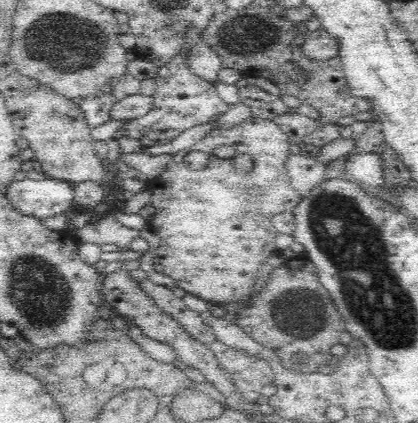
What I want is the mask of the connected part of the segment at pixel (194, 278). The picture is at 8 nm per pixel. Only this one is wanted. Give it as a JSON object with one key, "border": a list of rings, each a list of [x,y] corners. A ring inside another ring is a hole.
{"border":[[[252,117],[229,129],[220,128],[211,132],[187,150],[208,153],[209,163],[204,169],[190,170],[184,165],[186,150],[172,154],[172,161],[168,163],[166,171],[147,181],[155,215],[147,221],[145,228],[158,234],[160,238],[154,264],[157,269],[172,278],[177,287],[182,287],[186,293],[196,295],[210,305],[223,305],[244,299],[252,291],[262,265],[269,257],[280,255],[275,244],[277,233],[272,225],[272,217],[282,212],[292,212],[302,199],[292,187],[285,166],[291,145],[292,137],[273,121]],[[219,145],[230,145],[236,155],[248,155],[253,163],[252,169],[234,169],[233,155],[229,158],[216,156],[214,149]]]}

